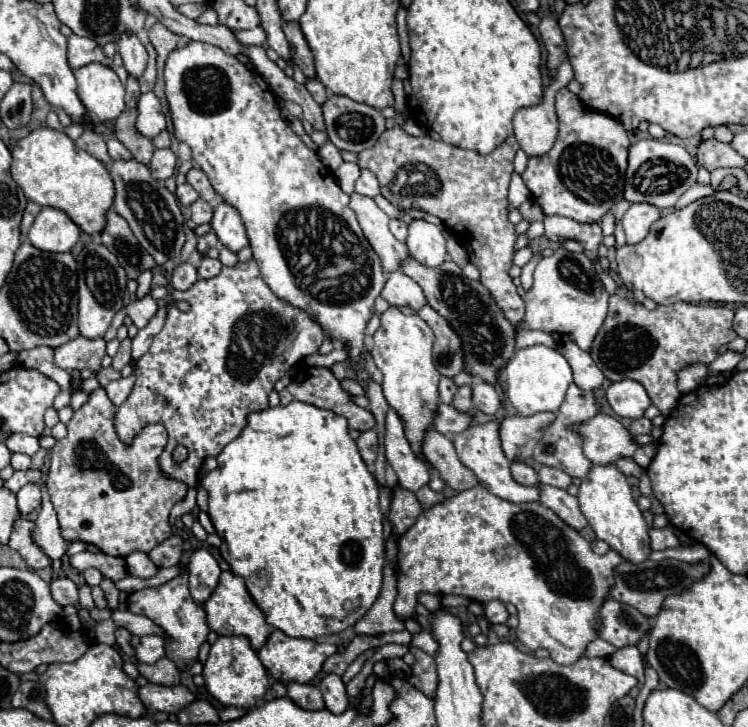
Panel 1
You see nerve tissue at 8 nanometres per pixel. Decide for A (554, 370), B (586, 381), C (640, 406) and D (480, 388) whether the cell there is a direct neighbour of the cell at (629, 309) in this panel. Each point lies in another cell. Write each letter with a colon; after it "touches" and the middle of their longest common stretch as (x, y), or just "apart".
A: apart
B: touches (598, 367)
C: touches (635, 381)
D: apart

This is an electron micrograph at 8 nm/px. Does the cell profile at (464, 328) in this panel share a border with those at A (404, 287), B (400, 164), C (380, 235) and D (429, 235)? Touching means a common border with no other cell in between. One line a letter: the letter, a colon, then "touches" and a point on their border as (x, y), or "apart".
A: touches (417, 283)
B: touches (497, 303)
C: touches (403, 261)
D: touches (428, 265)

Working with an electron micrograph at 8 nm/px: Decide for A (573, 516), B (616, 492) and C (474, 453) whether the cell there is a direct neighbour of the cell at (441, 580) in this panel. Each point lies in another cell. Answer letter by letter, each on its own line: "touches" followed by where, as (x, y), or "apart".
A: touches (558, 516)
B: touches (617, 553)
C: touches (503, 498)

